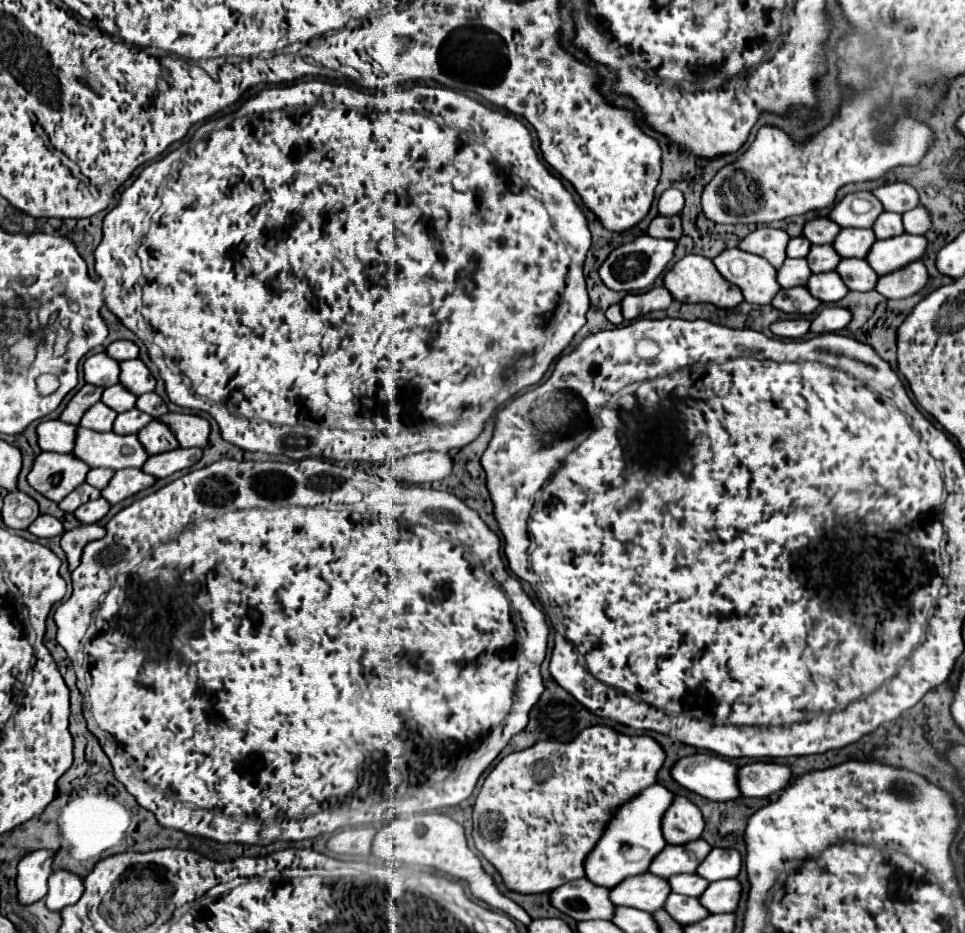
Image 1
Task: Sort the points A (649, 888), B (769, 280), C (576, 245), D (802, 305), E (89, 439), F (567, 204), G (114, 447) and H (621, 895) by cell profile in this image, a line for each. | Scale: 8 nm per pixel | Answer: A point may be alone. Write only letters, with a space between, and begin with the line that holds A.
A H
B
C F
D
E G

